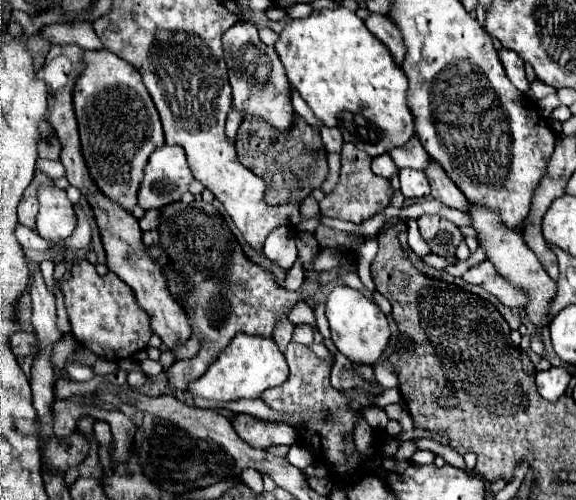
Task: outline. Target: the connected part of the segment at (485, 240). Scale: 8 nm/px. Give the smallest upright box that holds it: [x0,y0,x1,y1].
[467,202,557,330]

